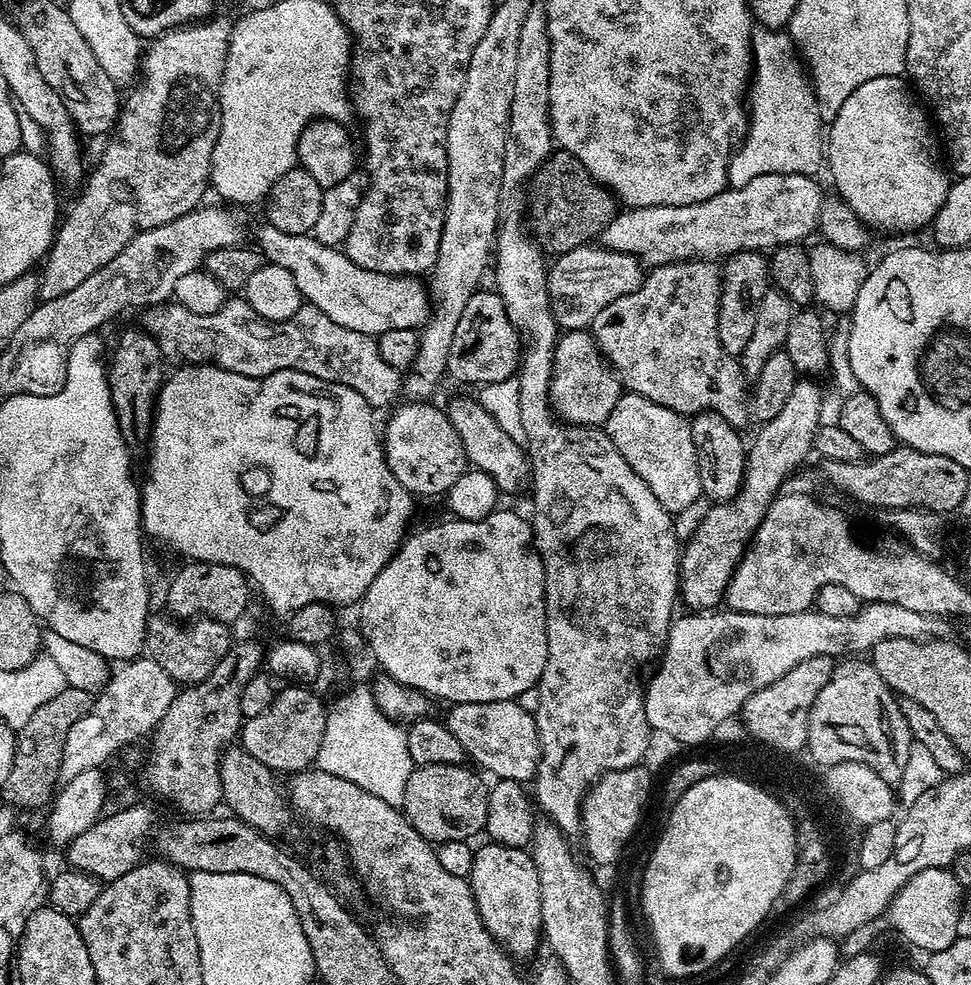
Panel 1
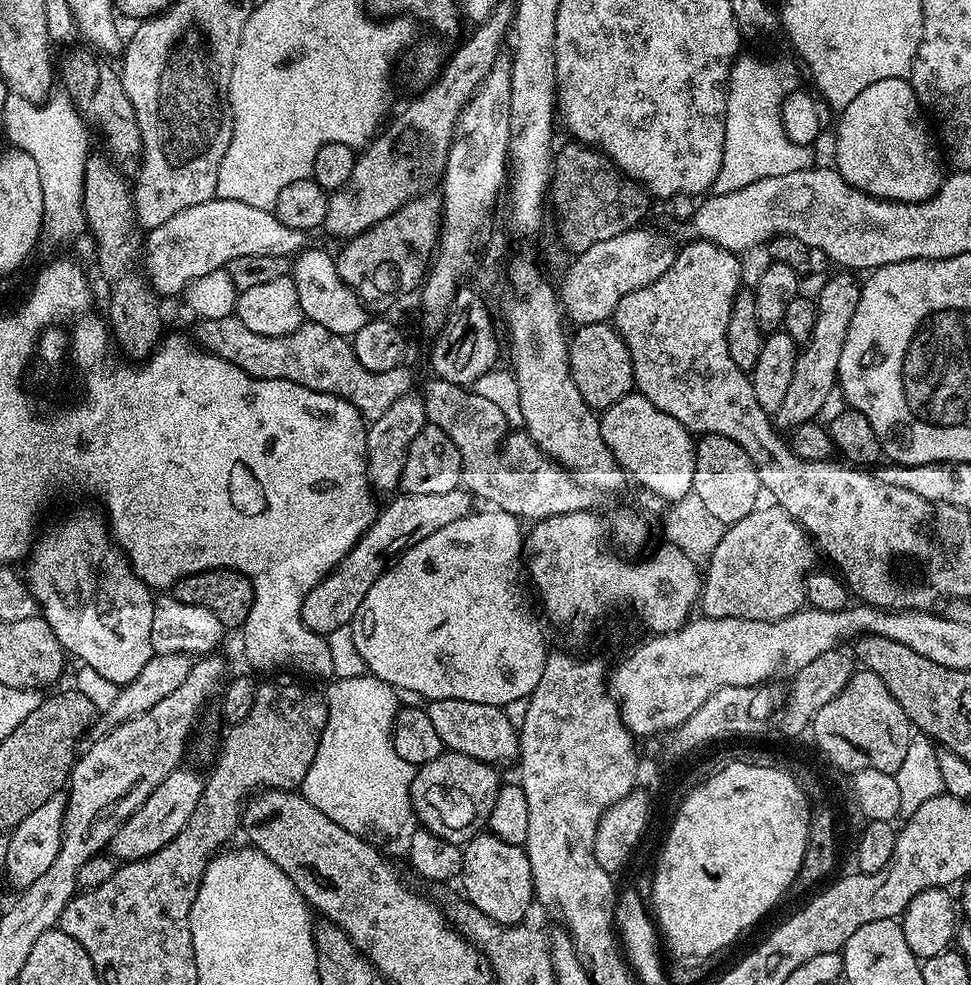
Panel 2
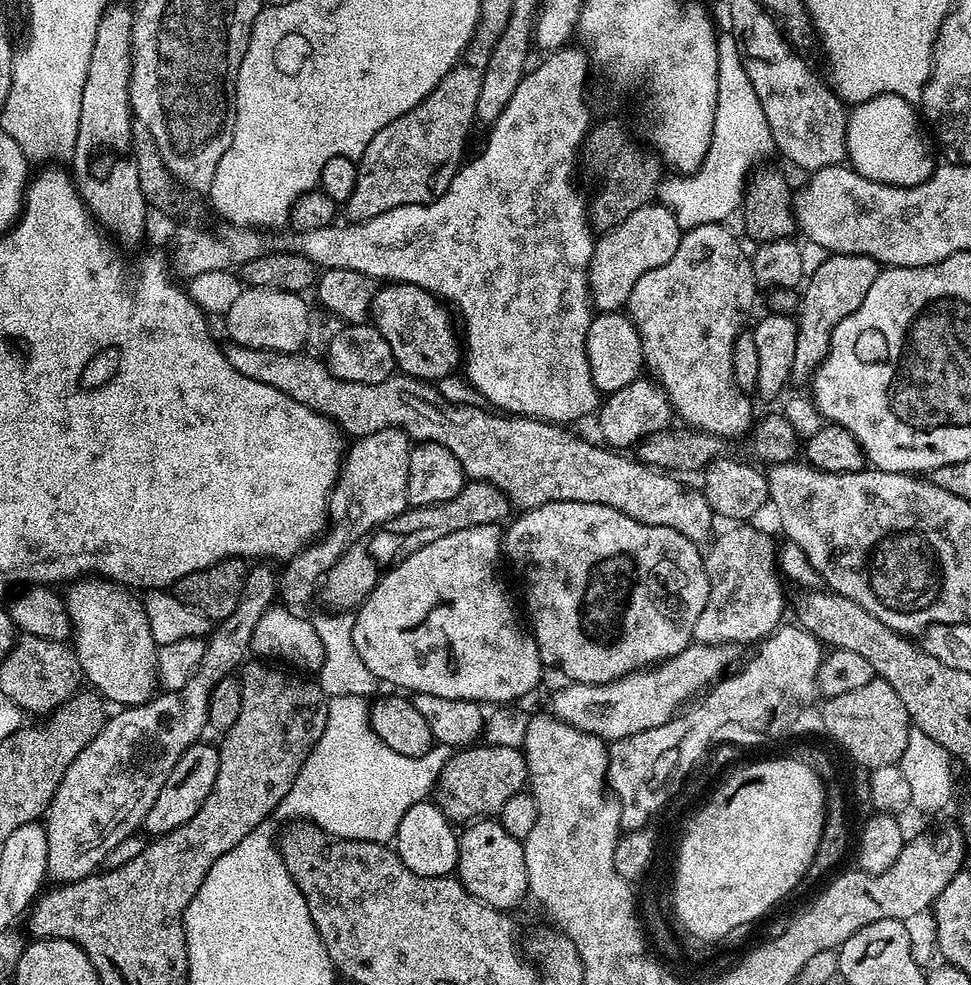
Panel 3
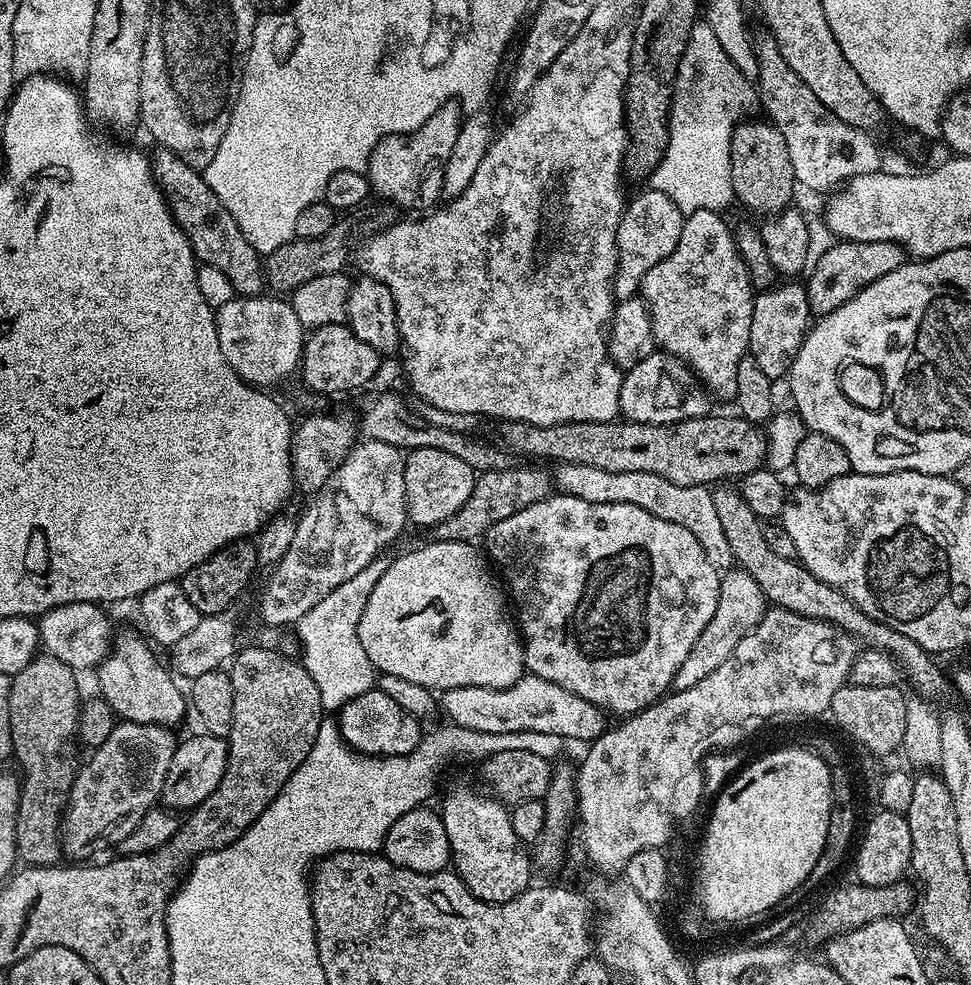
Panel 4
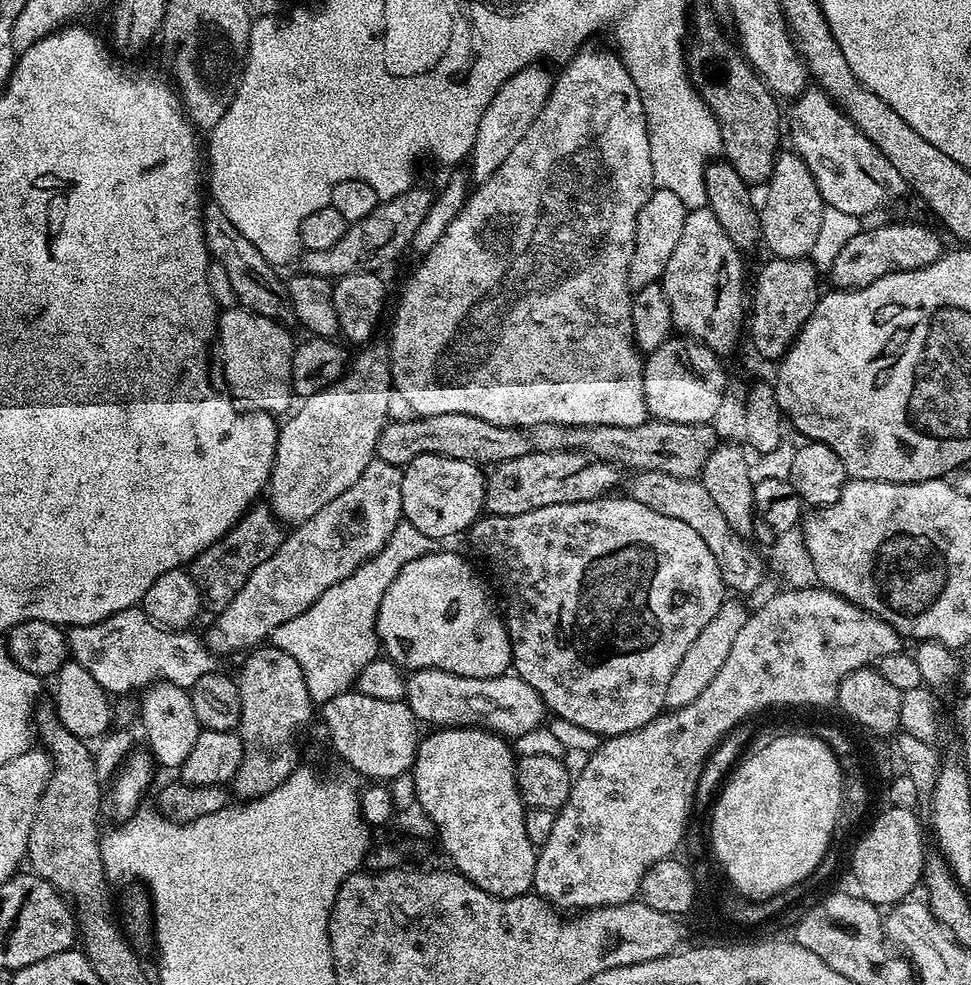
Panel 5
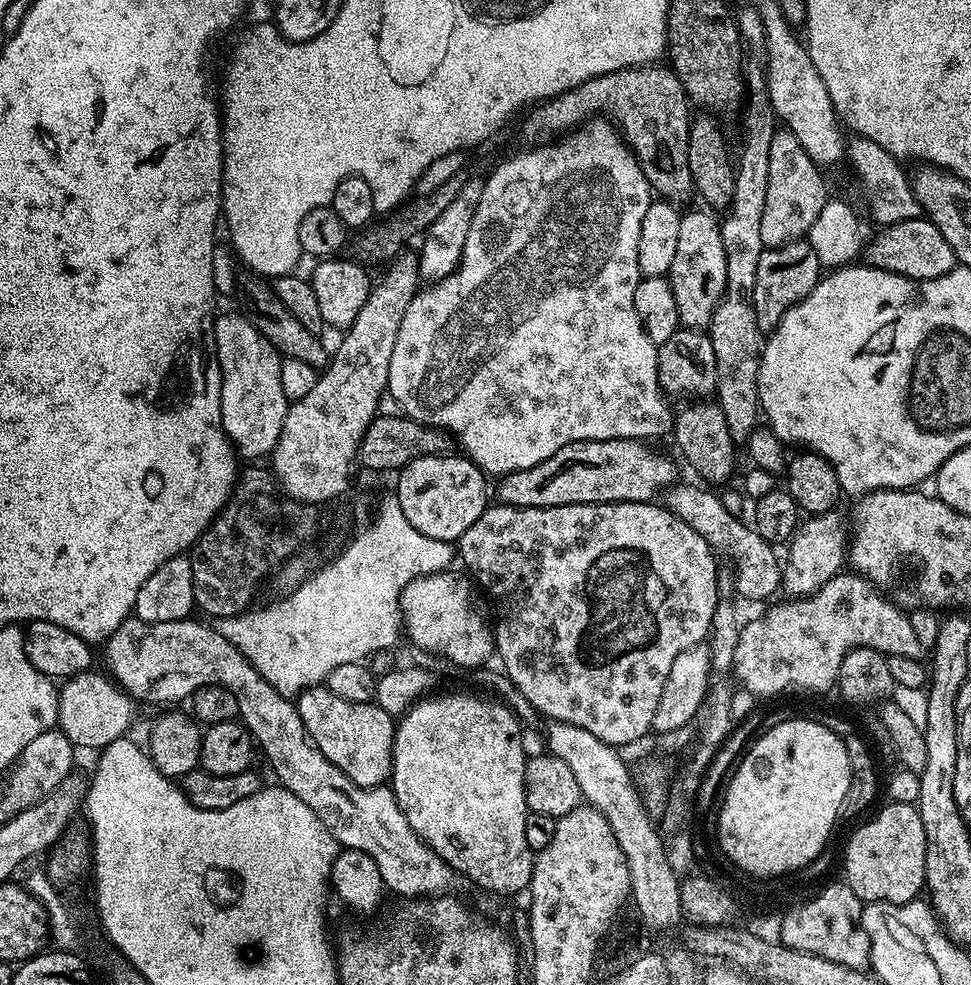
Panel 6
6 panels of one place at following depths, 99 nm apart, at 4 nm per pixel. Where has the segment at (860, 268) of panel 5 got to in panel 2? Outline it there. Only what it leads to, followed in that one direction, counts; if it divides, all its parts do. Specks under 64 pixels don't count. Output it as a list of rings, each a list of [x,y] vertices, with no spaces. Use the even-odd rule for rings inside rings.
[[[848,270],[837,271],[837,276],[829,275],[820,288],[820,296],[815,297],[818,318],[814,318],[814,334],[803,341],[796,353],[794,375],[786,393],[782,406],[774,413],[777,429],[791,430],[806,422],[816,420],[830,395],[830,390],[838,387],[836,371],[838,358],[842,358],[842,346],[846,342],[846,334],[850,330],[850,322],[854,318],[854,310],[860,301],[861,281],[855,280]]]

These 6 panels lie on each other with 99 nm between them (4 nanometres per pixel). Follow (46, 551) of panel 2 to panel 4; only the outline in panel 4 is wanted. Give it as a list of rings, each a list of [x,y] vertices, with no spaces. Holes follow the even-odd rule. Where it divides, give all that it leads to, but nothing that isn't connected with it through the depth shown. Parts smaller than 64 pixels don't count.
[[[124,636],[115,641],[112,651],[98,669],[99,695],[121,721],[176,726],[184,716],[185,693],[184,696],[180,693],[180,688],[176,685],[177,677],[169,671],[166,664],[164,669],[163,662],[152,653],[153,645],[147,639],[144,640],[139,640],[136,636]]]

